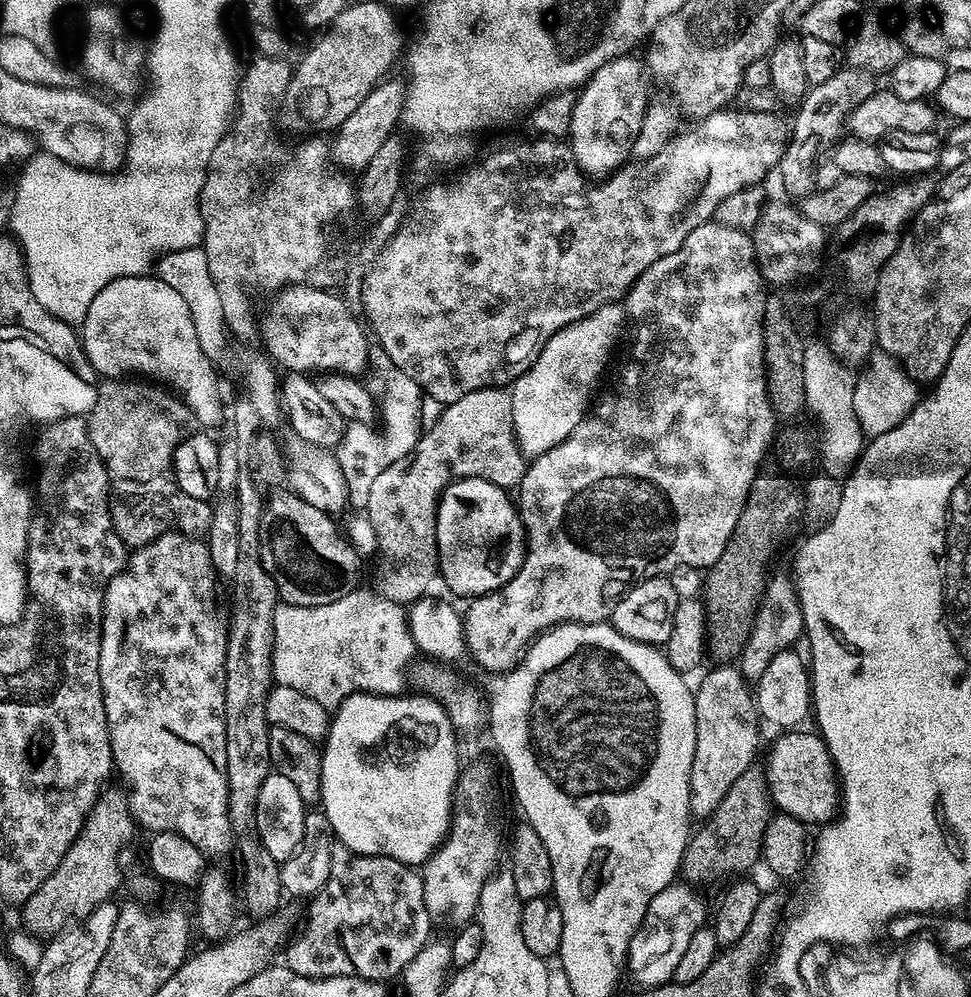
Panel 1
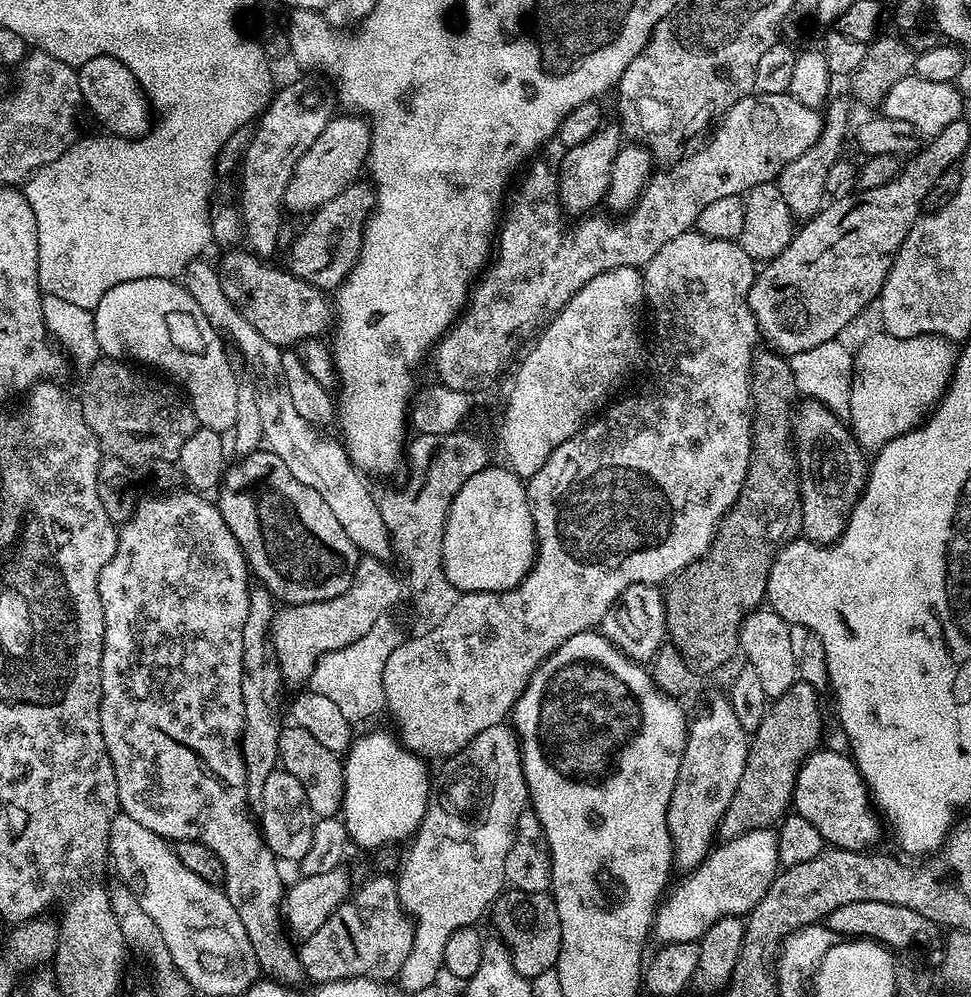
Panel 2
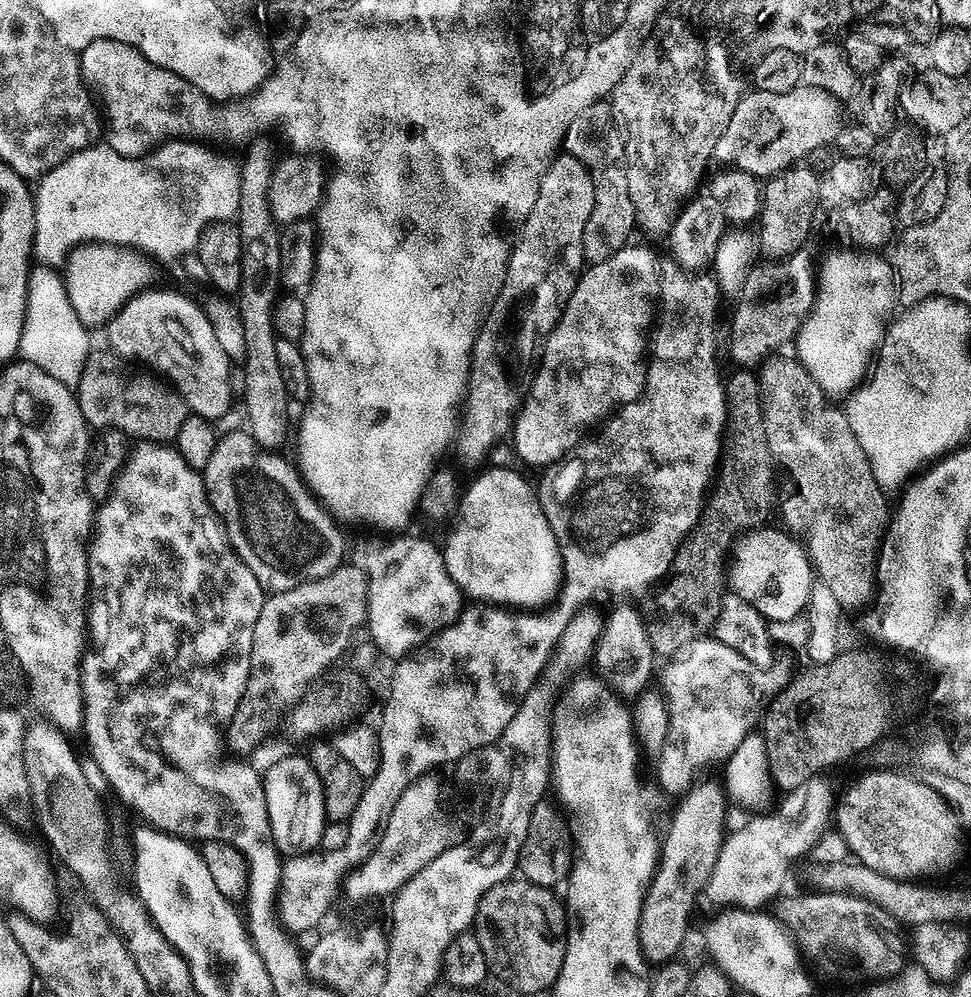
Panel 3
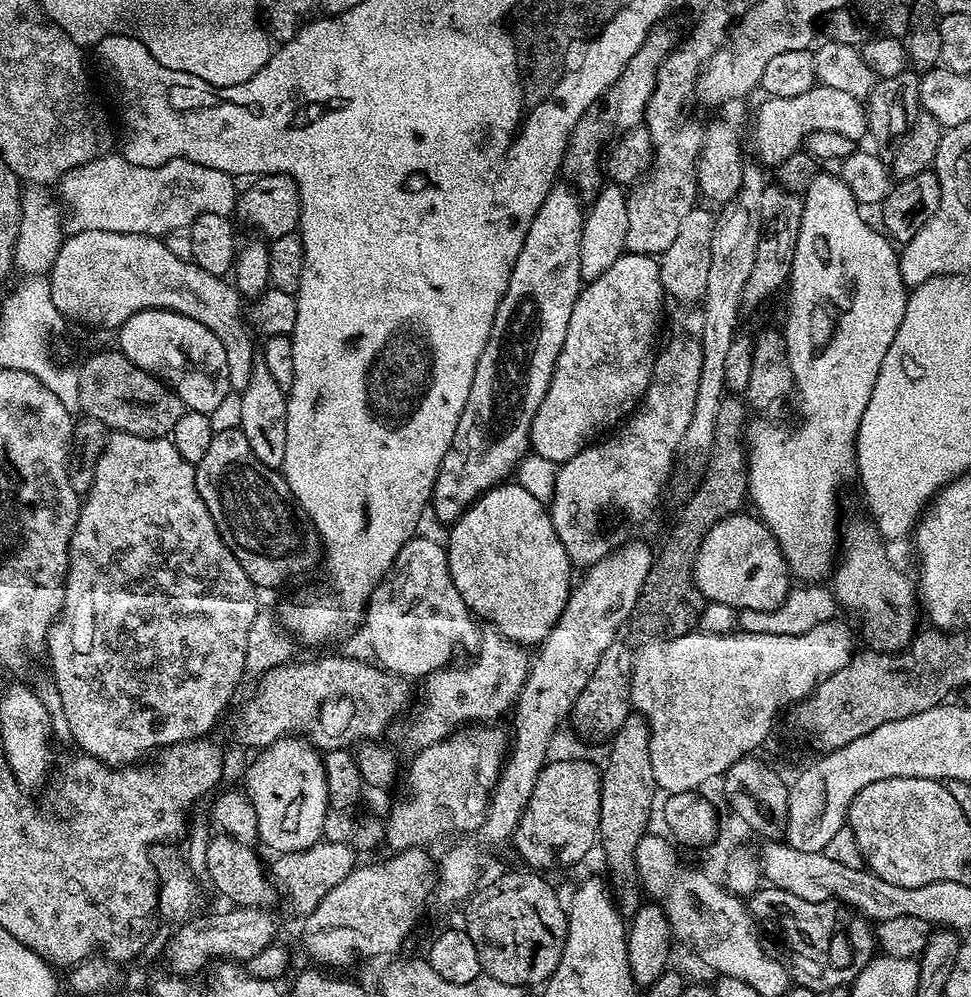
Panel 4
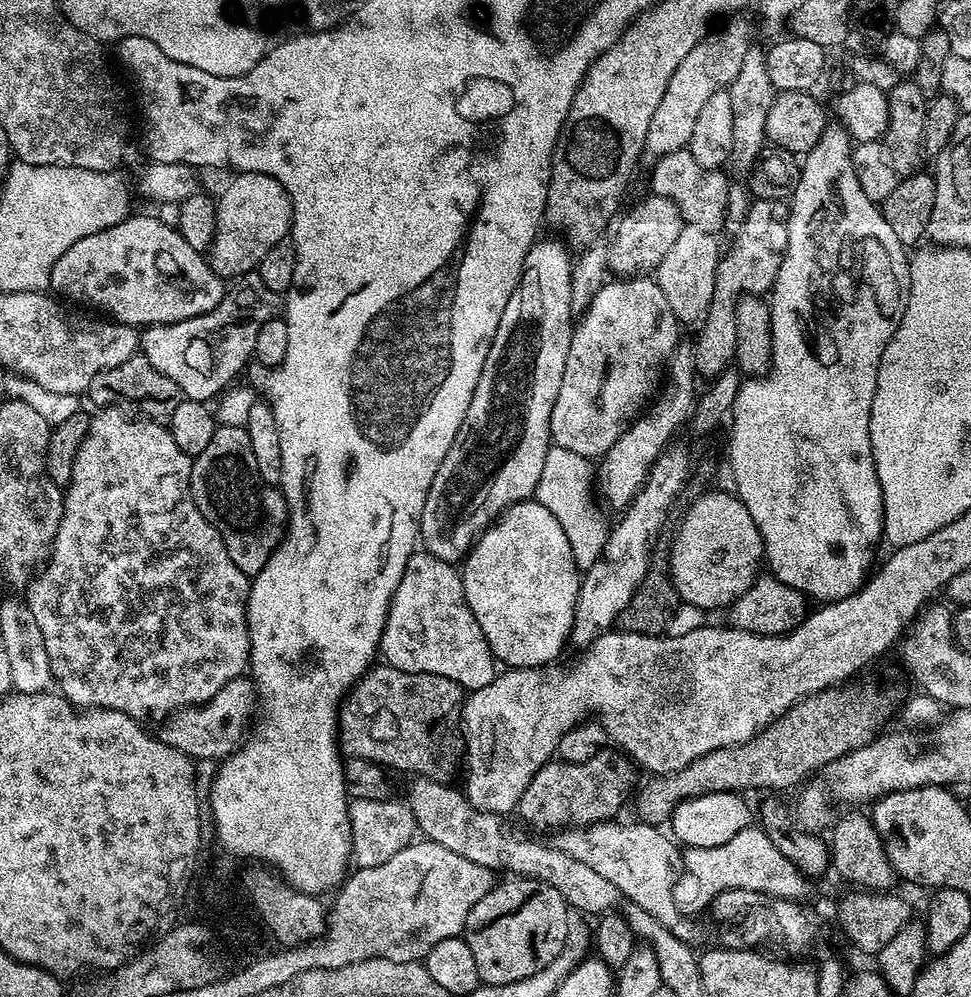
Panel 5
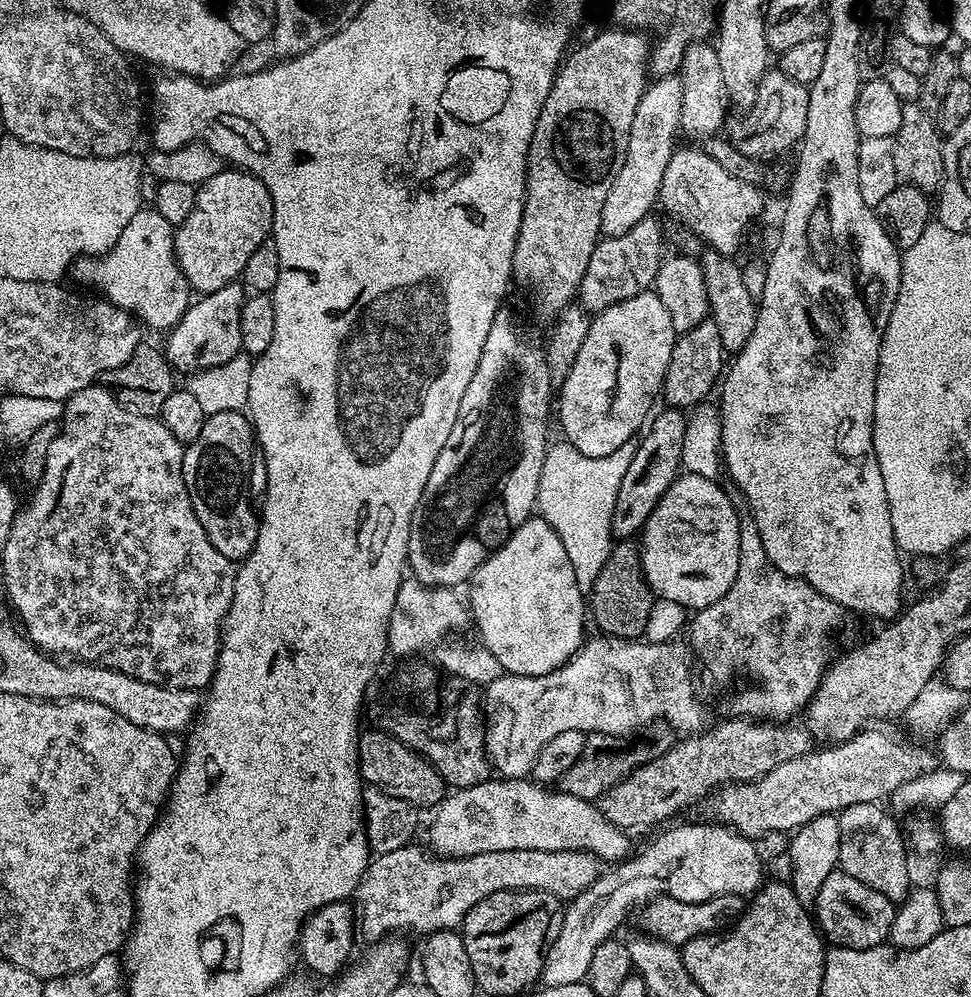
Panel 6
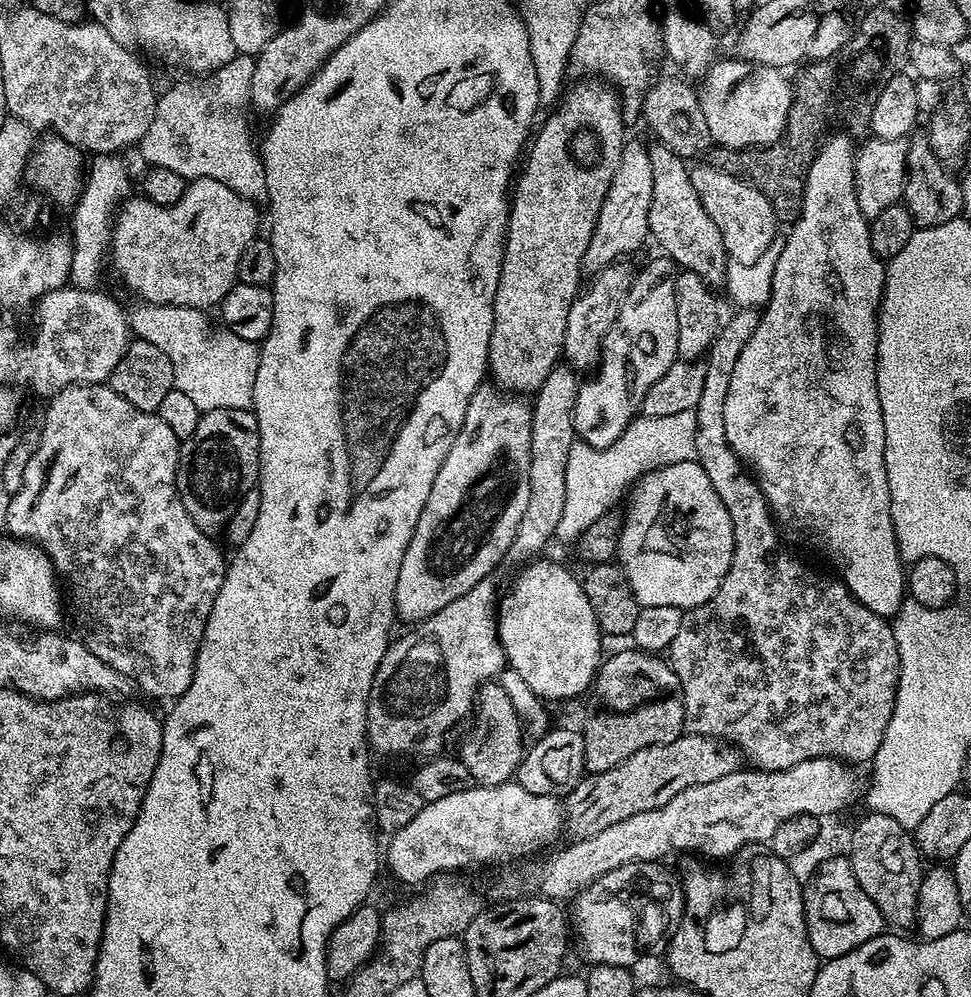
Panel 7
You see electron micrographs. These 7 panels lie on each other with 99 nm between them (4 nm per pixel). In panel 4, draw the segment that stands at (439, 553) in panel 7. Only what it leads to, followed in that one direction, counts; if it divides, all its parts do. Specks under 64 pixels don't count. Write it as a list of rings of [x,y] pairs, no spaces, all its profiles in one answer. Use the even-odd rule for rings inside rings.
[[[553,186],[550,194],[546,194],[546,202],[542,202],[534,222],[530,222],[526,242],[522,242],[522,254],[518,254],[518,262],[514,262],[506,294],[496,311],[486,350],[482,350],[482,358],[478,358],[470,398],[466,398],[462,418],[458,418],[458,430],[454,430],[450,450],[446,450],[446,458],[440,463],[436,485],[432,487],[430,512],[445,526],[455,524],[479,496],[505,483],[520,467],[520,461],[529,455],[534,414],[538,406],[542,406],[542,398],[546,398],[562,342],[566,342],[566,326],[570,326],[570,314],[582,287],[580,251],[586,208],[580,205],[581,197],[571,187],[560,187]]]

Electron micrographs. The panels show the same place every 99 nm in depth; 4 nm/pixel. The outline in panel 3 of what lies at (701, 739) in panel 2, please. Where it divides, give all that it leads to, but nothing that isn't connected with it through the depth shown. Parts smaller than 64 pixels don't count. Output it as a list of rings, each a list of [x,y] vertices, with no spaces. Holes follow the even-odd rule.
[[[704,780],[687,789],[679,797],[676,809],[668,820],[668,829],[662,832],[660,859],[656,861],[656,873],[644,895],[638,938],[645,961],[660,964],[669,961],[684,944],[688,936],[688,914],[697,892],[705,885],[719,848],[726,837],[724,830],[724,796],[726,792],[718,783]]]

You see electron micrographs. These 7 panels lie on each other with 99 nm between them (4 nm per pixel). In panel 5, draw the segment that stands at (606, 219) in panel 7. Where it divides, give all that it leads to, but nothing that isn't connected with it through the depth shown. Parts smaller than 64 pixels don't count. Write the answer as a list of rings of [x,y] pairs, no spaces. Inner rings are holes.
[[[732,18],[723,26],[717,27],[708,33],[674,70],[658,108],[650,118],[646,130],[644,147],[652,158],[659,158],[671,152],[678,152],[688,147],[691,130],[694,128],[695,119],[698,118],[702,108],[715,92],[727,89],[732,79],[742,70],[742,62],[750,50],[748,44],[748,24],[744,18]]]

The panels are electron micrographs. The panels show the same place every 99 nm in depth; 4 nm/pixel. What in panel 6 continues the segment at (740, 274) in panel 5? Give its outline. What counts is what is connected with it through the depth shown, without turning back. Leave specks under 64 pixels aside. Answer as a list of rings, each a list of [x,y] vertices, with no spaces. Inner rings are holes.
[[[710,318],[703,320],[694,330],[686,330],[676,337],[676,345],[670,354],[670,366],[666,370],[662,389],[663,403],[670,408],[692,410],[697,404],[705,403],[708,396],[721,383],[726,368],[726,353],[718,326]]]

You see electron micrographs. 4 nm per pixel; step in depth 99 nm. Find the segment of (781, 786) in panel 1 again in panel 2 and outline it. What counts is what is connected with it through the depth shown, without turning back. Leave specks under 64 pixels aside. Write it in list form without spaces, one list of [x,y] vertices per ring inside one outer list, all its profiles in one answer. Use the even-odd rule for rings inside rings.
[[[824,751],[811,752],[800,765],[796,775],[796,785],[792,791],[794,812],[806,818],[814,829],[821,832],[821,838],[833,848],[848,848],[851,852],[871,849],[871,844],[876,844],[880,840],[882,820],[868,794],[868,787],[864,785],[864,780],[860,777],[860,771],[856,769],[856,761],[851,755],[845,753],[843,756],[840,752]]]

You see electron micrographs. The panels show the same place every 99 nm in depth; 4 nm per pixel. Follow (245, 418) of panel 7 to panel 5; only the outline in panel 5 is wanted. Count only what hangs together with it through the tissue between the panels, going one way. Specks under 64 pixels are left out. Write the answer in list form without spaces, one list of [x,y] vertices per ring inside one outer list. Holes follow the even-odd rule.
[[[217,427],[206,450],[193,459],[190,495],[198,510],[202,510],[214,530],[218,530],[234,566],[250,578],[257,576],[262,566],[266,566],[270,554],[284,539],[288,522],[288,503],[283,498],[260,500],[260,488],[262,481],[258,474],[258,462],[254,462],[254,450],[250,450],[247,427]]]

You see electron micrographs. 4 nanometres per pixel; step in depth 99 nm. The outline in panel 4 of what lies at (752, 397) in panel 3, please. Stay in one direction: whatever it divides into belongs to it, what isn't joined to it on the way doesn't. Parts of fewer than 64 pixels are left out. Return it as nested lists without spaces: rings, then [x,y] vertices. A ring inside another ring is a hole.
[[[736,394],[725,395],[724,401],[718,406],[718,418],[714,422],[714,446],[703,465],[704,477],[693,490],[692,497],[685,502],[680,521],[673,526],[664,549],[655,557],[642,586],[642,594],[632,611],[631,623],[636,624],[644,638],[673,640],[697,627],[706,601],[692,581],[694,553],[700,549],[700,540],[708,533],[710,526],[741,511],[748,500],[747,411],[745,401]]]

